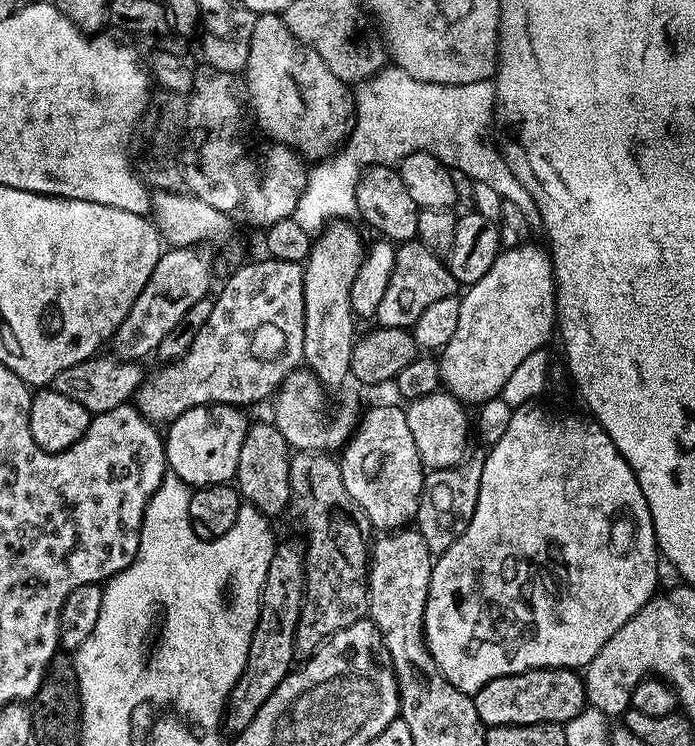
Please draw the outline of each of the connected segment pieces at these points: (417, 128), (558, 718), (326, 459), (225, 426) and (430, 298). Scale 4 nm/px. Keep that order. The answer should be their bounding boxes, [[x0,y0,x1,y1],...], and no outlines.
[[291,66,544,234],[474,668,586,728],[289,451,370,662],[164,404,249,486],[374,239,457,329]]

